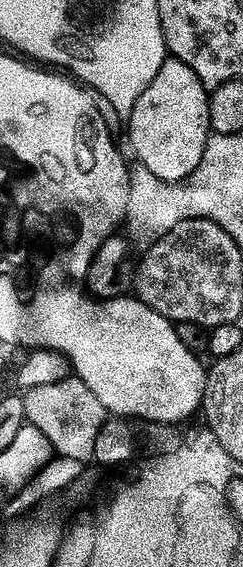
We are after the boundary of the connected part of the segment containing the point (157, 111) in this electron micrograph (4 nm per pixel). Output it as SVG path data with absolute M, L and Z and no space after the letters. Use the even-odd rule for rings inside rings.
M196 81L189 83L152 83L139 97L135 109L127 117L129 143L137 154L136 162L146 167L163 183L183 183L199 169L203 149L211 134L210 92Z

